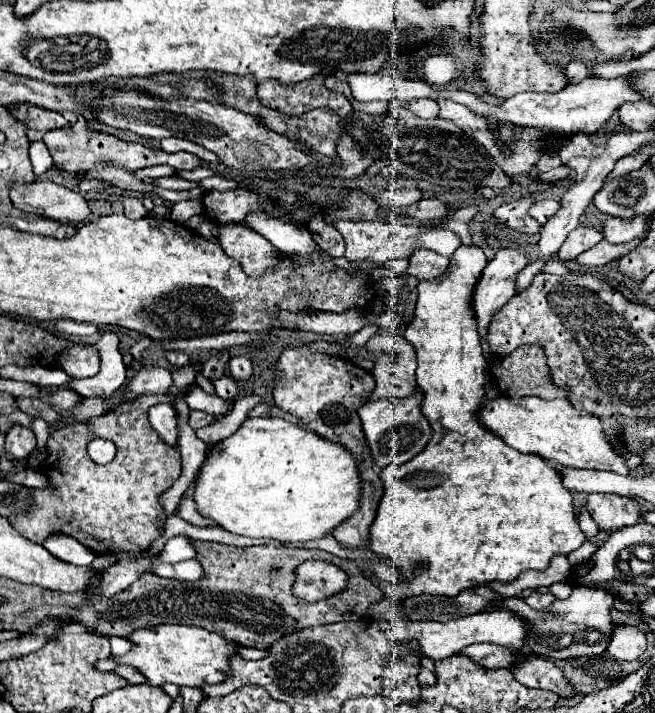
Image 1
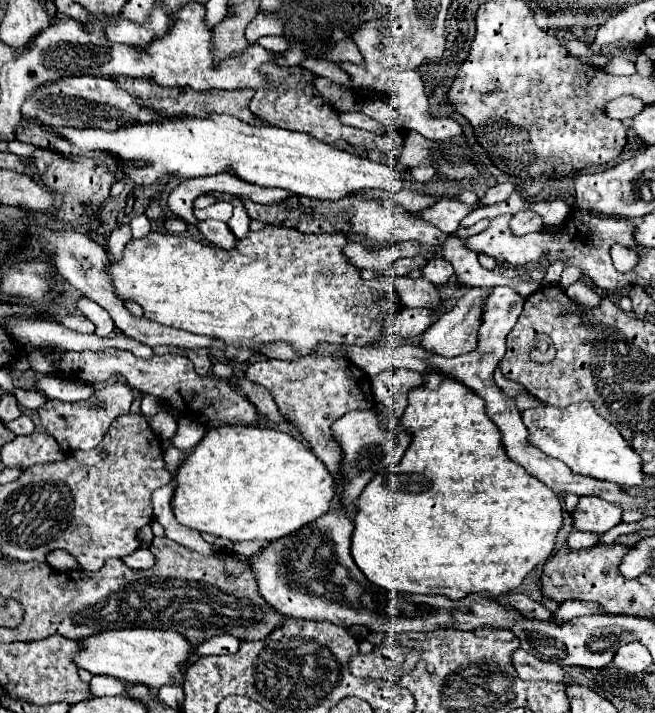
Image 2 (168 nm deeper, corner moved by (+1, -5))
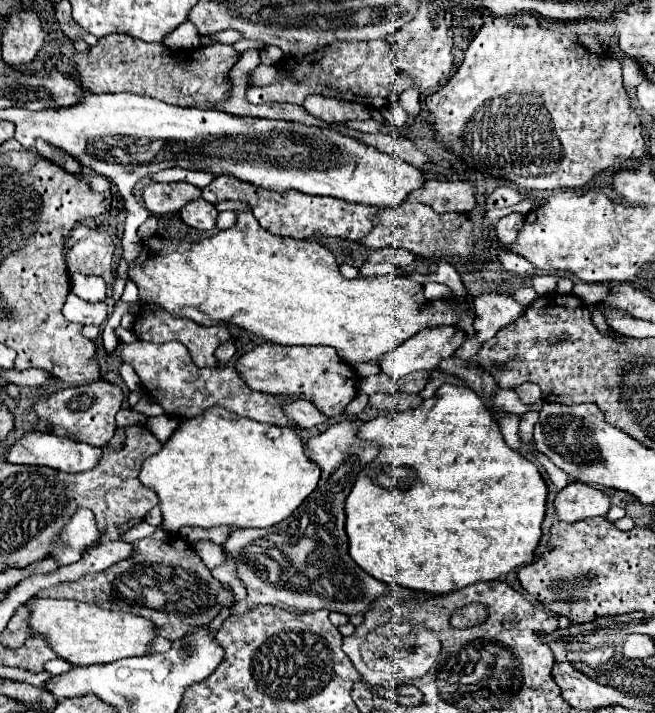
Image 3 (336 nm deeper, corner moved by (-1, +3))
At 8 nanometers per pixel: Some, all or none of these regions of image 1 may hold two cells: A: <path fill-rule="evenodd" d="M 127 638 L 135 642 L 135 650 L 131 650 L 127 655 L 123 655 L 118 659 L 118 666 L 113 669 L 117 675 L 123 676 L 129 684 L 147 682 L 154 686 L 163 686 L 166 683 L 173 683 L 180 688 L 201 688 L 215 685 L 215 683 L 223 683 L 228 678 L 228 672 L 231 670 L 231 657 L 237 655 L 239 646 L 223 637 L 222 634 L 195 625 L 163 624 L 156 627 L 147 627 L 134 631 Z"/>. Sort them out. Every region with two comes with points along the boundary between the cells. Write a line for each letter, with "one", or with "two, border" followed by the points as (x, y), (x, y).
A: two, border (119, 664), (125, 663), (134, 666), (147, 681)

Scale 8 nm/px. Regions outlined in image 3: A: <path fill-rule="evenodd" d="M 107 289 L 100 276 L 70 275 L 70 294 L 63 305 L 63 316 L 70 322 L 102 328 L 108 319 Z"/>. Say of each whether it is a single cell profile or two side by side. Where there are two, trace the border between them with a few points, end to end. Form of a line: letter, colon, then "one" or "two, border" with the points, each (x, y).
A: two, border (70, 293), (72, 292), (91, 303), (104, 303)

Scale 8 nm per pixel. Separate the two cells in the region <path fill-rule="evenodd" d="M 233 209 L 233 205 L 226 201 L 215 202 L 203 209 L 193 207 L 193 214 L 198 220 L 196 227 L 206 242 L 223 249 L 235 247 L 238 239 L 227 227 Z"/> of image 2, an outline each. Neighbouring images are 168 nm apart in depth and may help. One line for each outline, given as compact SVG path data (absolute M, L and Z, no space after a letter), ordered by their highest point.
M218 201L215 204L203 209L193 207L193 214L198 221L214 219L221 222L228 222L233 215L233 205L229 202Z
M207 219L198 221L196 227L206 242L219 246L219 248L233 248L238 240L236 236L231 233L226 222Z

